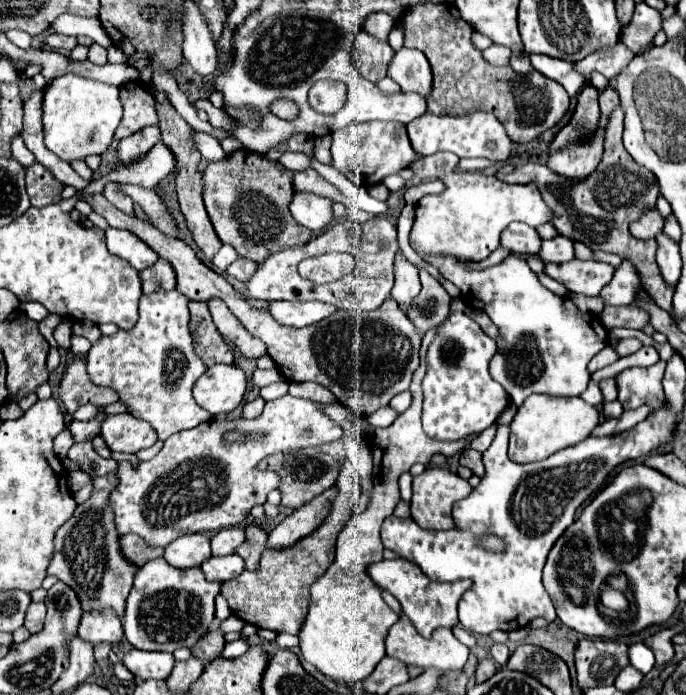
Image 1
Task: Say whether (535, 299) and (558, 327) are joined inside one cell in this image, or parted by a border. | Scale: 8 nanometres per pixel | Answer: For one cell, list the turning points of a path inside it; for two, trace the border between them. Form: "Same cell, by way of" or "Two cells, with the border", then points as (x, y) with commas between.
Same cell, by way of (544, 313)

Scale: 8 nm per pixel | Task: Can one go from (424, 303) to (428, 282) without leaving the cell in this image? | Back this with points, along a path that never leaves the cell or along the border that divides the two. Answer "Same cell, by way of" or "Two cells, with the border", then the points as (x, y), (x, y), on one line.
Same cell, by way of (424, 293)

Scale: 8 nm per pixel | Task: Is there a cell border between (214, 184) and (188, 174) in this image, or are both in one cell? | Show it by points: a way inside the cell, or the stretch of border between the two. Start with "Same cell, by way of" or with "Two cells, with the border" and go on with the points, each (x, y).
Two cells, with the border (203, 171), (203, 200), (207, 209), (207, 214), (211, 219), (211, 224), (213, 225), (214, 231), (217, 233), (218, 239), (222, 242), (222, 245)

